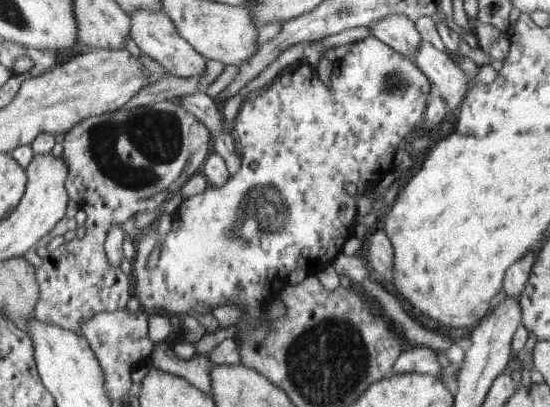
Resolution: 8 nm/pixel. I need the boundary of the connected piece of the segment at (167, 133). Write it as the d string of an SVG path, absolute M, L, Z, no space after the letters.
M165 99L137 108L117 109L110 113L90 116L66 130L64 149L59 157L63 157L70 168L67 180L70 198L75 200L80 210L85 211L87 215L86 234L75 243L65 242L42 258L43 264L37 270L40 291L33 318L79 334L80 326L94 314L124 309L131 297L129 278L120 268L113 268L107 260L107 230L116 223L129 220L138 212L145 213L159 207L167 198L167 194L178 191L201 170L202 164L212 152L212 142L209 128L176 99Z

